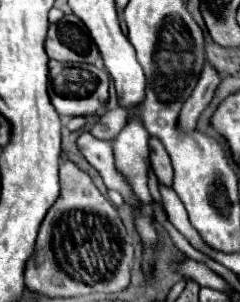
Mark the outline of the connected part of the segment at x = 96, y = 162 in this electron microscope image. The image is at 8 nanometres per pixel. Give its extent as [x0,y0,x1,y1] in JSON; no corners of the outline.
[76,130,134,202]

